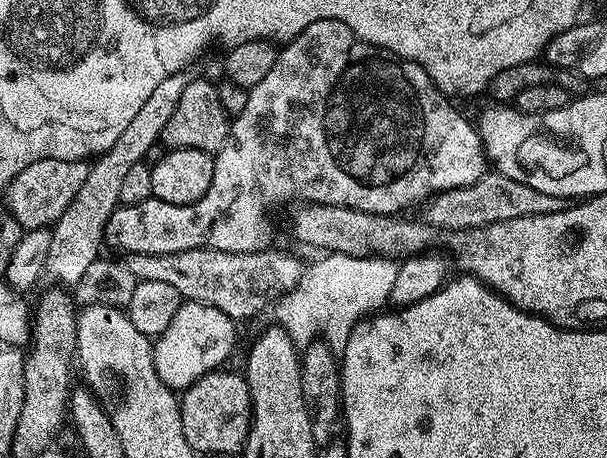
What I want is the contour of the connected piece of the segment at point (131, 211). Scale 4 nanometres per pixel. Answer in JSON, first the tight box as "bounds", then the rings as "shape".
{"bounds":[104,19,486,255],"shape":[[[318,19],[318,23],[310,23],[310,27],[303,29],[295,39],[287,42],[277,52],[274,67],[270,67],[269,73],[262,78],[262,83],[258,83],[253,89],[248,90],[246,107],[242,107],[242,111],[231,118],[228,141],[214,155],[214,179],[210,183],[210,191],[206,191],[206,195],[202,195],[202,199],[189,205],[166,203],[153,196],[142,203],[120,205],[110,215],[104,228],[107,244],[121,249],[124,255],[134,253],[166,255],[174,251],[190,251],[191,249],[217,249],[231,253],[263,253],[264,250],[273,248],[274,245],[272,225],[270,222],[264,221],[264,216],[275,205],[284,205],[287,201],[309,205],[337,205],[346,209],[357,209],[362,213],[403,214],[403,209],[408,209],[411,205],[416,204],[419,206],[435,197],[437,193],[470,187],[474,183],[478,183],[478,179],[486,172],[486,154],[484,144],[480,142],[477,126],[473,122],[471,125],[452,105],[455,104],[440,92],[438,86],[430,79],[430,75],[426,75],[426,71],[422,71],[420,65],[416,65],[412,61],[403,61],[401,57],[395,55],[381,55],[375,48],[363,44],[360,38],[355,37],[350,31],[350,27],[346,27],[346,23],[334,19]]]}

